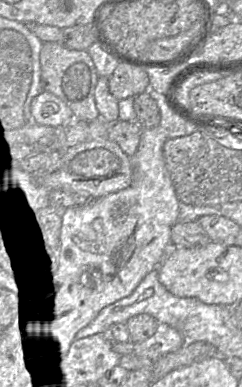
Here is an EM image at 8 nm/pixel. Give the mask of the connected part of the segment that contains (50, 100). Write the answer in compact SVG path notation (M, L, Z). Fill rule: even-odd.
M43 91L30 104L33 121L41 126L62 126L75 120L71 109L54 94Z

